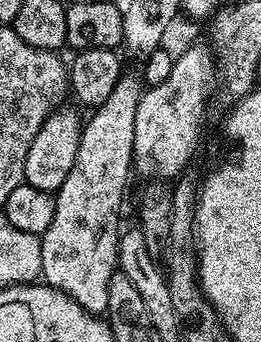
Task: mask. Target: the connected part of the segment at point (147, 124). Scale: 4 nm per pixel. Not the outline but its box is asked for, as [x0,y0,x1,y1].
[132,42,218,181]

